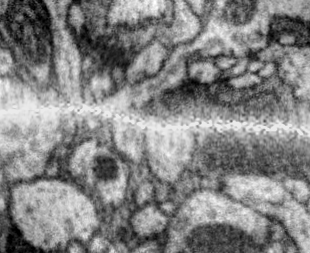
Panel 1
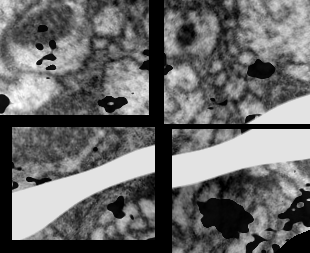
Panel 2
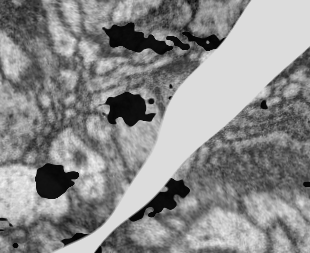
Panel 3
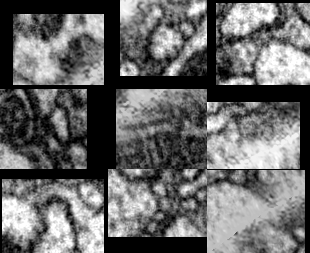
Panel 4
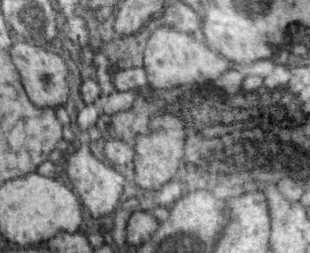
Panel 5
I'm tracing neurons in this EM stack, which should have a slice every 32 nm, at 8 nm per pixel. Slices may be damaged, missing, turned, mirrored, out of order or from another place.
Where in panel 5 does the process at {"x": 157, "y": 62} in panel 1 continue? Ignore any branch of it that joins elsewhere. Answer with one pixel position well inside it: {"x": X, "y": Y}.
{"x": 169, "y": 59}

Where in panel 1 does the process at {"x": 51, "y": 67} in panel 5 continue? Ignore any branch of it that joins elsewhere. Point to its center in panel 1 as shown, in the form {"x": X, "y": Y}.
{"x": 2, "y": 61}

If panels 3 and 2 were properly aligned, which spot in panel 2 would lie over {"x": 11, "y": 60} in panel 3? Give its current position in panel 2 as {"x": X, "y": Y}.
{"x": 284, "y": 65}

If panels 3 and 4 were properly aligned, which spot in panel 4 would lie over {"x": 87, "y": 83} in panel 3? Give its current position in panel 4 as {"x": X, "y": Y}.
{"x": 206, "y": 174}

